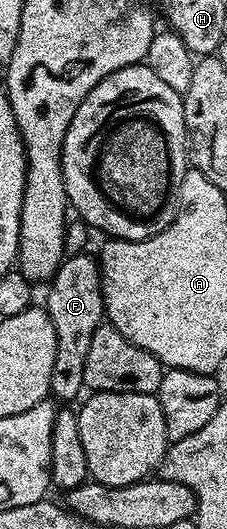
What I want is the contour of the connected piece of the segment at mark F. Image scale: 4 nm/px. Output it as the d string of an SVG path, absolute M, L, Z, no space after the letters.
M68 254L51 276L49 286L45 310L53 321L53 333L57 333L57 357L53 361L50 394L56 400L78 400L85 391L85 357L93 342L93 333L97 333L105 319L98 262L92 256L90 259L87 255Z

